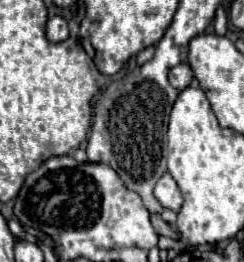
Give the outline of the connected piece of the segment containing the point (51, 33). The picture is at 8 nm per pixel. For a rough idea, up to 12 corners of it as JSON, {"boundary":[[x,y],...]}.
{"boundary":[[62,16],[48,20],[46,36],[52,42],[68,38],[68,22]]}

